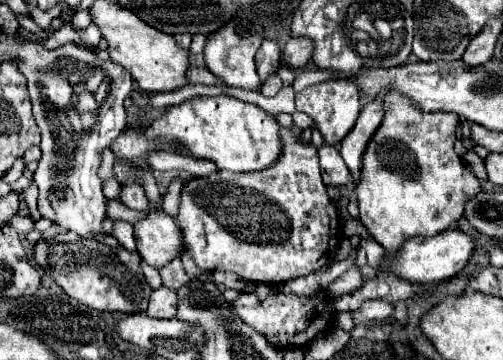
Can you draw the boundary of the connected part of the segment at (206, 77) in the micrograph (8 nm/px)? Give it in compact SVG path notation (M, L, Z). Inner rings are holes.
M197 66L189 68L187 78L189 78L191 84L199 84L199 82L203 82L203 84L219 84L219 82L221 82L221 80L217 80L207 68L197 68Z

